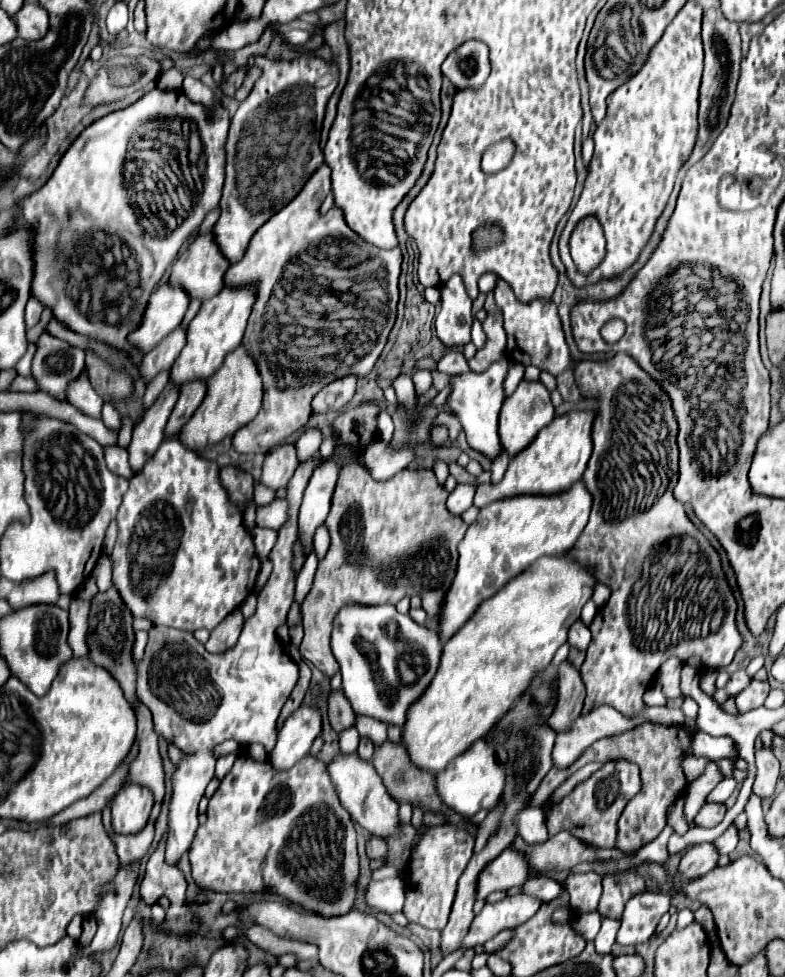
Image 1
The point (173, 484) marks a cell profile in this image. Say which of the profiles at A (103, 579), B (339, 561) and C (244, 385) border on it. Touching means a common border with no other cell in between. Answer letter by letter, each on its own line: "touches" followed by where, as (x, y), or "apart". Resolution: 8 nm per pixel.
A: touches (111, 569)
B: apart
C: touches (185, 446)

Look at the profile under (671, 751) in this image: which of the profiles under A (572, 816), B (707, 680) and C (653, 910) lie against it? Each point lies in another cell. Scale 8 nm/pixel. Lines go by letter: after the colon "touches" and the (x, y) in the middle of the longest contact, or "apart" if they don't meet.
A: touches (632, 797)
B: apart
C: apart

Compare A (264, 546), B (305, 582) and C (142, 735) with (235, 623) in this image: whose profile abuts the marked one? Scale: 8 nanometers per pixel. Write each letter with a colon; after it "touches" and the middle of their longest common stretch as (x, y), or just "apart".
A: apart
B: apart
C: apart

